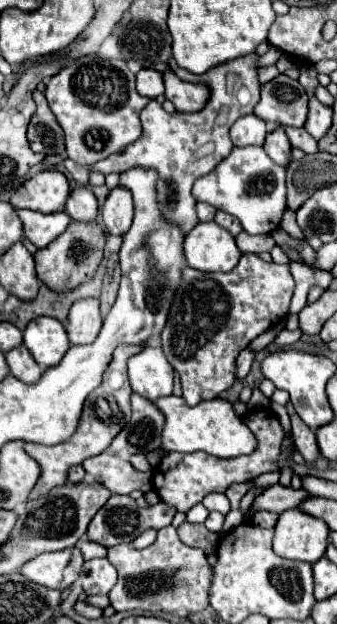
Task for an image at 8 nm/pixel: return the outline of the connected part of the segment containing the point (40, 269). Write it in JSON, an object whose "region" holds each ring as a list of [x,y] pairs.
{"region":[[[71,222],[69,228],[59,238],[55,238],[47,248],[35,252],[37,276],[49,290],[57,294],[67,294],[95,276],[103,260],[103,248],[105,234],[95,222]]]}

